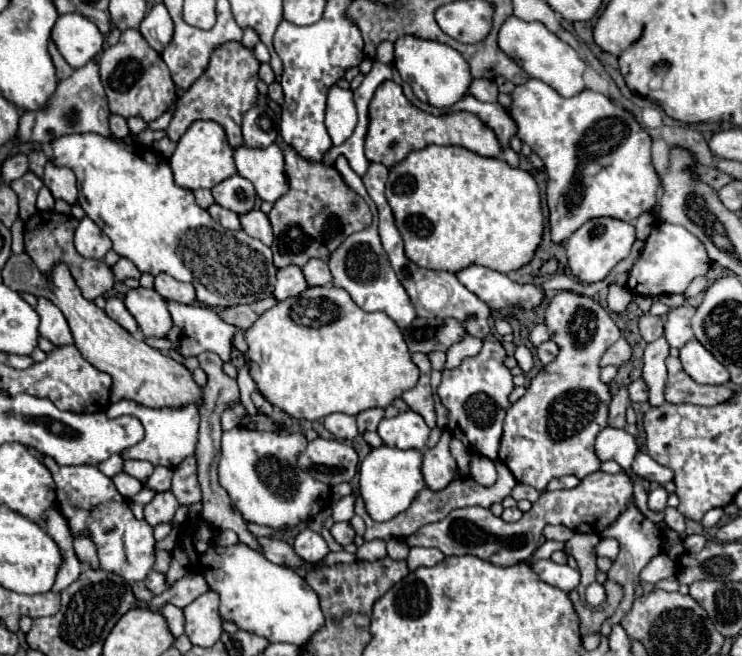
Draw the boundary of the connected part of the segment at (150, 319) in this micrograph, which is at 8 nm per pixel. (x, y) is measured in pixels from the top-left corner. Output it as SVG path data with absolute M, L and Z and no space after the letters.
M128 290L124 296L124 304L138 322L144 336L164 338L172 328L172 318L166 308L166 300L156 290Z

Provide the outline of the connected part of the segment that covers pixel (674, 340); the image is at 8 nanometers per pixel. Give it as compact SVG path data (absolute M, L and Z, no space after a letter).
M684 304L680 308L672 308L666 314L664 320L664 338L670 346L674 348L682 348L688 340L694 338L692 328L690 328L690 318L696 312L696 308L692 308L690 304Z

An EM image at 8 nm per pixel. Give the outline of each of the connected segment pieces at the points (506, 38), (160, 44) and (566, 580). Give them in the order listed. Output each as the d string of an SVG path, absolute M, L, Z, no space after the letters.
M508 16L498 30L498 46L530 78L546 82L560 96L574 96L584 90L582 74L586 70L586 62L576 54L576 50L572 50L566 42L562 42L556 34L552 34L542 22L524 22L516 16Z
M156 4L140 22L140 34L144 36L144 40L162 54L162 50L168 46L168 42L172 40L172 18L166 10L164 4Z
M536 560L532 564L532 570L538 574L538 578L550 586L556 586L564 592L570 592L578 586L580 574L576 568L570 568L568 564L556 564L552 560Z

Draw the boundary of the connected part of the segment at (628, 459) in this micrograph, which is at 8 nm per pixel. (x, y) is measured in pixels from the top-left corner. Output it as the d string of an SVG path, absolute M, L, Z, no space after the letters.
M604 428L596 436L596 456L602 462L616 460L622 466L622 470L626 470L626 472L630 472L630 466L632 466L636 452L638 452L636 440L626 430Z

